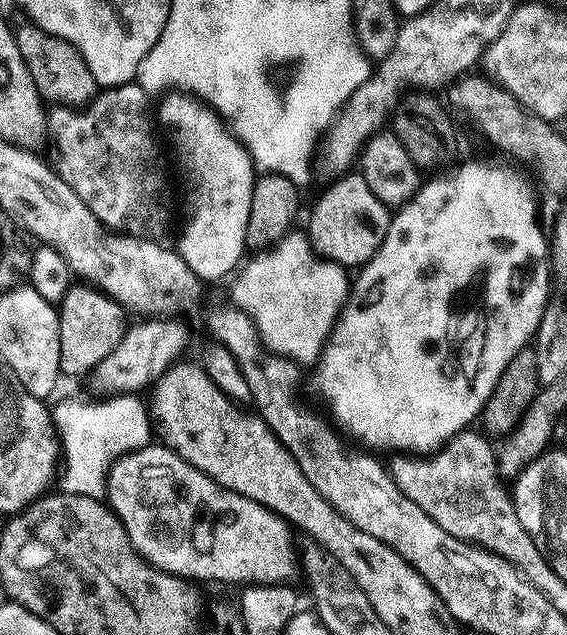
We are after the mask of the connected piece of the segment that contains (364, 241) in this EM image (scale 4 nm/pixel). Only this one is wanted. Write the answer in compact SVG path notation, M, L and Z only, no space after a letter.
M346 173L329 183L332 184L317 197L316 204L308 215L307 239L322 259L338 263L345 269L359 269L370 261L370 257L374 257L374 253L382 245L392 220L390 208L382 201L378 201L378 197L374 197L370 185L366 185L366 181L359 173Z

